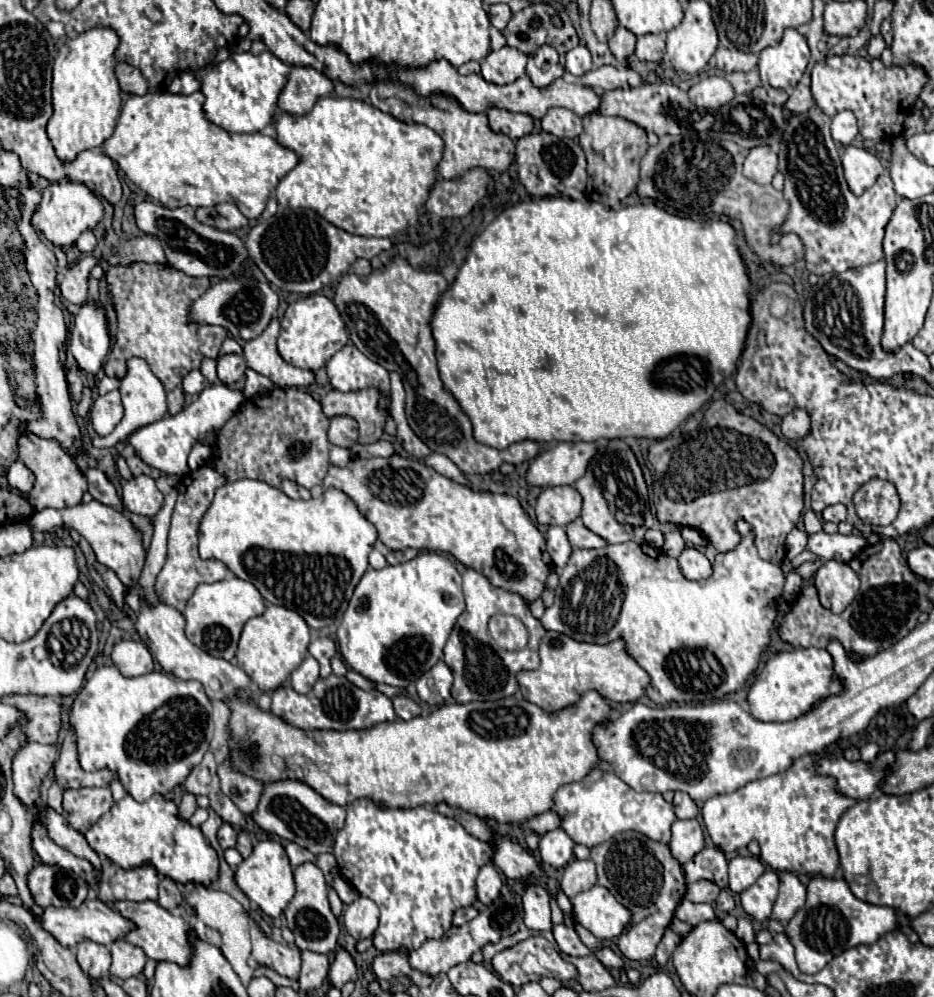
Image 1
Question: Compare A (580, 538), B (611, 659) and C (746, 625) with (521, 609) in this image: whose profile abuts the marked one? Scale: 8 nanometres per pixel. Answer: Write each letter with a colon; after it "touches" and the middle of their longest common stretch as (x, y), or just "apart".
A: apart
B: touches (532, 668)
C: touches (542, 625)

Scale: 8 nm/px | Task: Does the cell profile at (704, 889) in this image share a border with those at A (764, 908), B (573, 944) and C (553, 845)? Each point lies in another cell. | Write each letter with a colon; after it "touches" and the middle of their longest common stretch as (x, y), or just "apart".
A: apart
B: apart
C: apart

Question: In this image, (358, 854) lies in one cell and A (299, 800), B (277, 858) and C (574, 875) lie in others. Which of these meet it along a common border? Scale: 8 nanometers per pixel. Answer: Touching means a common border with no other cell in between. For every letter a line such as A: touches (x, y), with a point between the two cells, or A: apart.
A: touches (339, 829)
B: apart
C: apart

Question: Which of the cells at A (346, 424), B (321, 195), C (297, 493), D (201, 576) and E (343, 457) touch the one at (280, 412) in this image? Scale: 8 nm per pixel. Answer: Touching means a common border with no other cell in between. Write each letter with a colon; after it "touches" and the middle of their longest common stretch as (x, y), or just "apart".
A: touches (327, 433)
B: apart
C: touches (296, 483)
D: touches (218, 472)
E: touches (329, 454)

